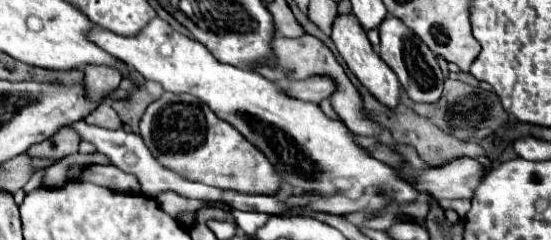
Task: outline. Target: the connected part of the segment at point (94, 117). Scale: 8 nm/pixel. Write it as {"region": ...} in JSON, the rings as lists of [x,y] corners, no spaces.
{"region":[[[99,104],[87,118],[85,118],[87,124],[95,124],[95,126],[101,126],[101,128],[109,128],[109,130],[117,130],[121,128],[121,118],[117,116],[117,112],[107,104]]]}

